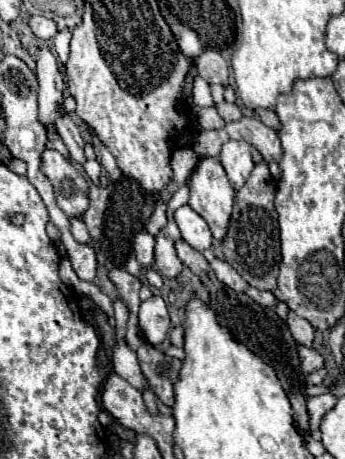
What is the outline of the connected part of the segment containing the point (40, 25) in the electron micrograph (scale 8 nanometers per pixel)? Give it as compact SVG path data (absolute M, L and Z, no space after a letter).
M29 16L27 20L31 32L39 38L39 40L51 40L57 34L57 26L51 18L45 16Z

